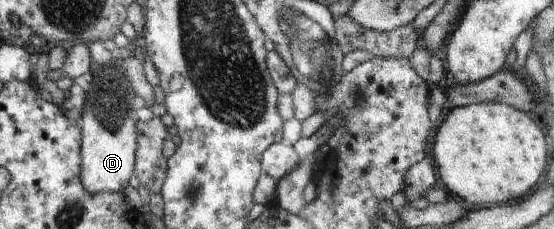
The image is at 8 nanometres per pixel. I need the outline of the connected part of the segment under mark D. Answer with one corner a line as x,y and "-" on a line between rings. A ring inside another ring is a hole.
115,59
105,65
93,65
93,90
87,92
83,104
81,179
86,191
95,193
114,193
127,188
133,170
137,167
139,124
135,110
140,107
135,87
130,83
126,71
122,67
125,59

